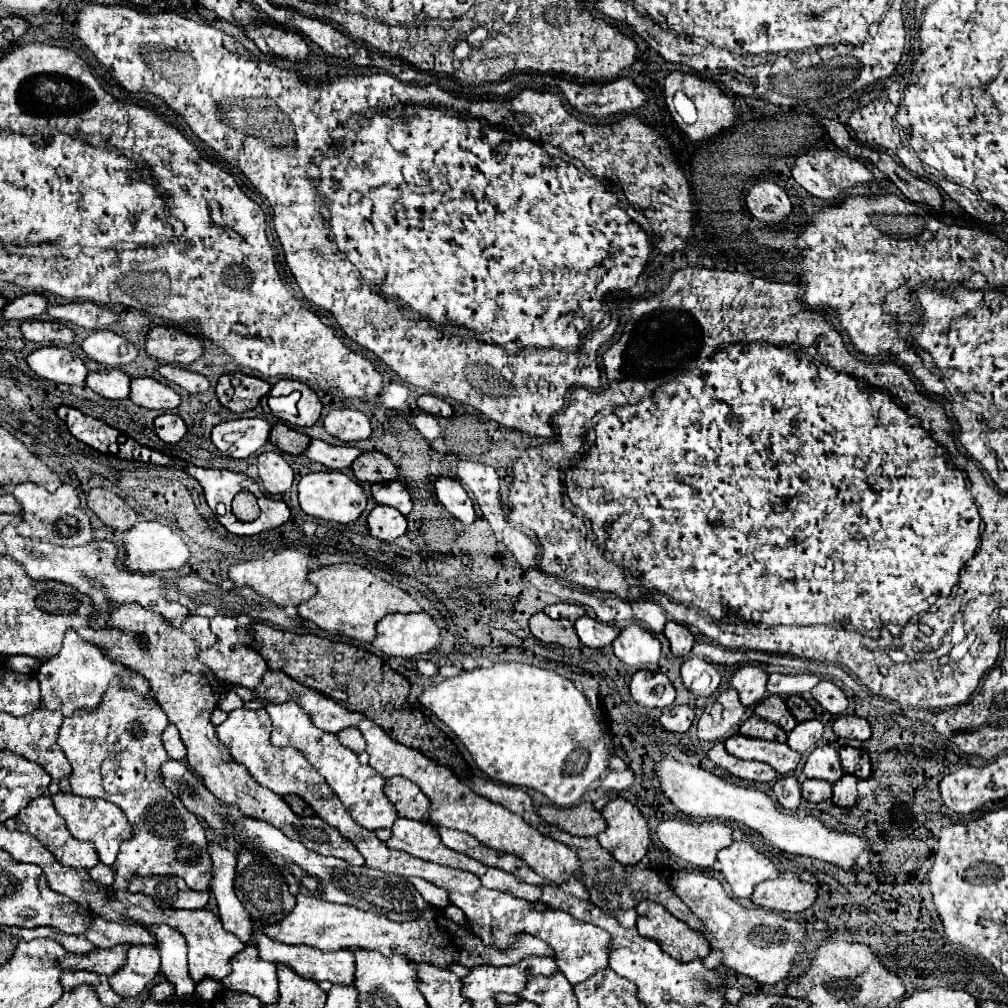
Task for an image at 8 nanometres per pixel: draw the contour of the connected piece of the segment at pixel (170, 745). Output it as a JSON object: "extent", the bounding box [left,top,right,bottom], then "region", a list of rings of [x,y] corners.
{"extent":[162,723,186,761],"region":[[[170,723],[170,725],[166,727],[166,731],[162,733],[162,741],[164,741],[164,747],[166,747],[170,759],[182,761],[182,759],[186,757],[186,747],[184,747],[184,743],[182,743],[182,739],[180,739],[178,729],[176,729],[172,723]]]}

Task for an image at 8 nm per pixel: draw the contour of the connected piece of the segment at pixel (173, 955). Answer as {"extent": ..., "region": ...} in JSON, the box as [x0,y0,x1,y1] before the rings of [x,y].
{"extent":[144,925,194,999],"region":[[[144,925],[152,935],[156,935],[158,949],[162,955],[162,973],[166,981],[176,985],[176,997],[188,999],[194,995],[194,983],[188,979],[186,961],[186,939],[176,929],[166,929],[166,925]]]}

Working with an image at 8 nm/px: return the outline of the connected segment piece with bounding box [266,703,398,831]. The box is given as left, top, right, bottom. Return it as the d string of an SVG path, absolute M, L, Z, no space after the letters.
M280 703L280 705L266 705L266 711L272 719L272 743L274 745L292 745L304 753L304 757L316 767L316 771L326 779L326 783L334 789L346 811L352 819L366 827L368 831L376 831L382 827L392 827L398 819L398 811L390 803L384 793L386 779L380 777L370 765L362 765L354 751L344 747L334 733L320 731L296 703Z

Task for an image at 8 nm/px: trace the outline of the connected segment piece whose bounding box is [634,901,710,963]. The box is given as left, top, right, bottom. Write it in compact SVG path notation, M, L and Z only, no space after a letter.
M640 901L634 909L638 913L640 935L654 939L670 957L688 963L696 957L704 959L710 953L710 943L698 931L692 931L686 923L664 911L660 903Z

